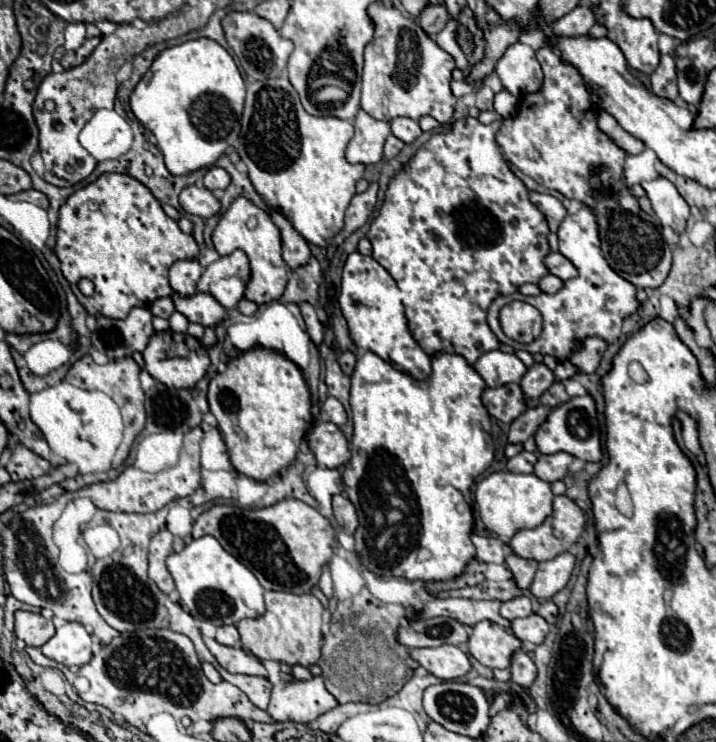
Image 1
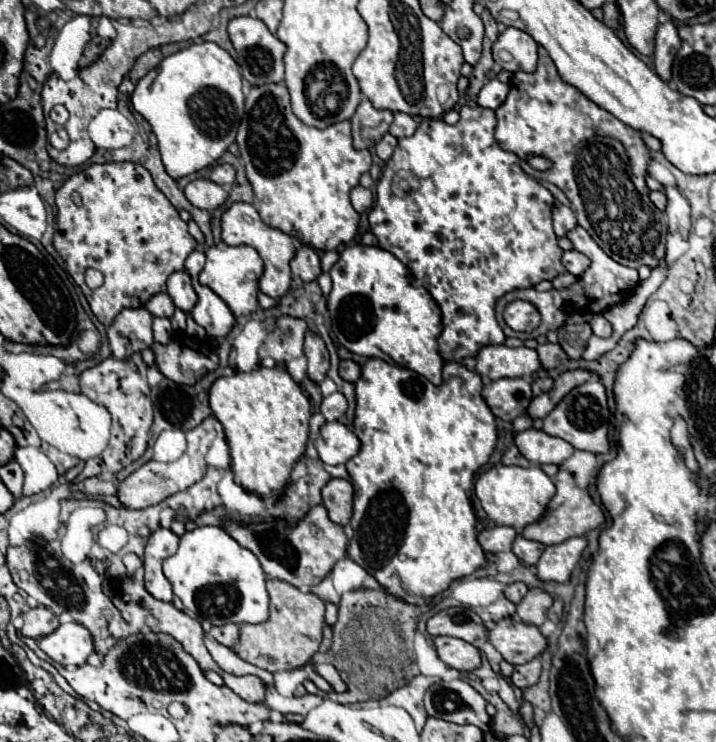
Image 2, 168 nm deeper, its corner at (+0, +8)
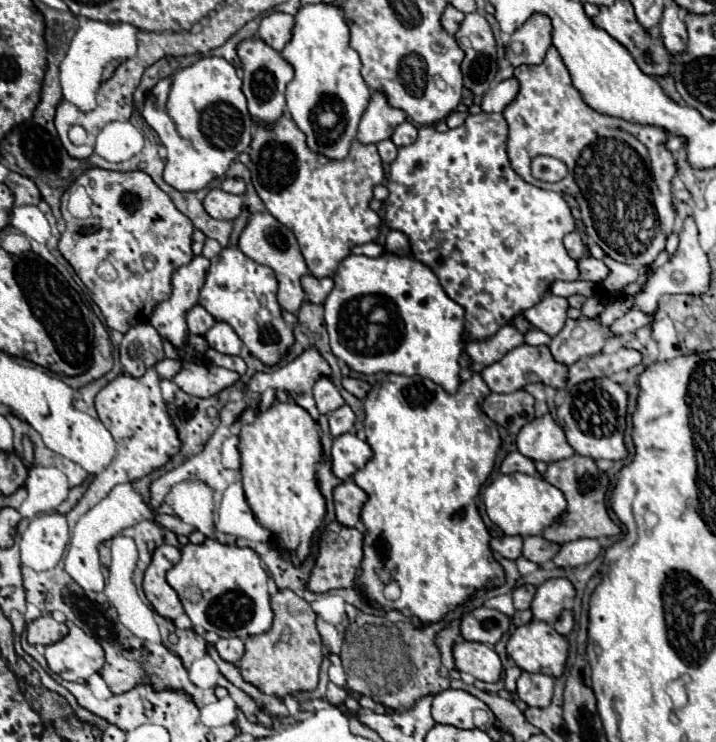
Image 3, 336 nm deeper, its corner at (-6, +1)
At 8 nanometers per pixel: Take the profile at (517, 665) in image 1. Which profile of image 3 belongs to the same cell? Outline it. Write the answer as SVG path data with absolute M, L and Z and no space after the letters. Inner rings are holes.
M522 671L518 679L518 695L524 703L534 707L550 705L554 691L554 679L544 673L526 673Z

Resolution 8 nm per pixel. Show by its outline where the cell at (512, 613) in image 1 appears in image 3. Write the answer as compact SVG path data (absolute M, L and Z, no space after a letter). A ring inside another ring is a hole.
M520 585L514 589L512 597L514 597L514 607L516 609L528 609L532 599L536 595L536 587L534 585Z

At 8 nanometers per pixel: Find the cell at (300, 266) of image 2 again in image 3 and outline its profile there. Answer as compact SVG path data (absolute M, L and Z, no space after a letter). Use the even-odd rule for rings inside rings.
M304 275L304 279L302 279L302 289L312 303L324 303L324 299L332 291L332 287L334 287L334 281L330 277L316 279L314 275Z

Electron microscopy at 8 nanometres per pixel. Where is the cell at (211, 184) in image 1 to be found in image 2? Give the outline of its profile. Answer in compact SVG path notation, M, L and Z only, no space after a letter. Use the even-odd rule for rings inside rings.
M216 164L210 172L210 180L220 186L232 186L234 182L234 168L230 164Z

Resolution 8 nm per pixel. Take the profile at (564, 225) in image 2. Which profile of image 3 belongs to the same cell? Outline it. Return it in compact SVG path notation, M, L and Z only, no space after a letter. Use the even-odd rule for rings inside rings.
M578 231L568 233L568 235L564 237L564 247L566 247L566 251L570 253L572 259L580 259L582 253L584 253L584 241L582 241L580 233L578 233Z

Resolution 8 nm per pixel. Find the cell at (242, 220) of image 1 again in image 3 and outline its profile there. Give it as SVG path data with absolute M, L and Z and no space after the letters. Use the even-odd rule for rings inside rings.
M252 213L238 239L238 249L244 255L248 255L250 259L254 259L256 263L268 265L276 273L278 303L282 309L296 313L298 307L304 303L304 291L300 285L300 277L308 273L308 267L304 263L304 257L298 249L298 243L296 243L296 237L292 235L292 231L288 227L284 227L282 223L278 223L270 213Z

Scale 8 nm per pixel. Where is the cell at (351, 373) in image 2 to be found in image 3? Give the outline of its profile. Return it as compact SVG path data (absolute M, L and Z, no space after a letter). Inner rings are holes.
M344 377L344 379L342 379L342 387L344 387L348 393L356 395L358 399L364 399L366 393L370 391L370 385L368 385L366 381L360 381L360 379L354 379L354 377Z

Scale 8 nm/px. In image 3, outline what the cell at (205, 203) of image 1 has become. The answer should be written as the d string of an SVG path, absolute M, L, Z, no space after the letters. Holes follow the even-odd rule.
M210 189L204 197L204 209L214 219L236 219L242 211L242 197L222 189Z

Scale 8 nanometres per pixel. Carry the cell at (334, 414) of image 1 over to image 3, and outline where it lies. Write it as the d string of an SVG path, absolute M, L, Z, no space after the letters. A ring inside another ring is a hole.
M344 403L336 411L328 413L328 423L330 423L330 433L334 437L348 433L348 431L354 431L354 411Z

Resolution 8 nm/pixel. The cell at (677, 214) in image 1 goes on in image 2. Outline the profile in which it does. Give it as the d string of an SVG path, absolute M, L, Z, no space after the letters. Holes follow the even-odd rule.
M666 186L664 194L668 196L666 216L668 216L668 228L670 228L670 232L676 232L682 238L688 238L690 228L692 228L688 200L682 196L682 192L678 188L672 188L672 186Z

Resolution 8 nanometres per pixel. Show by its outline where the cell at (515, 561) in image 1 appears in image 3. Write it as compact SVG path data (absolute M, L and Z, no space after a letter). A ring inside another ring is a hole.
M536 535L536 537L526 537L524 539L522 555L526 559L534 561L536 565L544 565L558 553L558 549L560 549L560 545L546 541L542 535Z

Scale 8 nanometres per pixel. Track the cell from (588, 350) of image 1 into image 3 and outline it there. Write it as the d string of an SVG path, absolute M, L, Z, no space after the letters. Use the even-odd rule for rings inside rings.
M630 309L624 317L616 319L616 321L610 325L610 331L612 331L614 335L626 335L626 333L632 333L632 331L644 327L648 321L650 321L648 315L644 315L644 313L638 311L638 309Z

